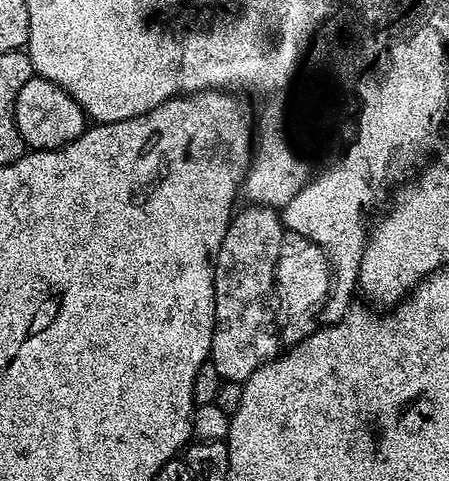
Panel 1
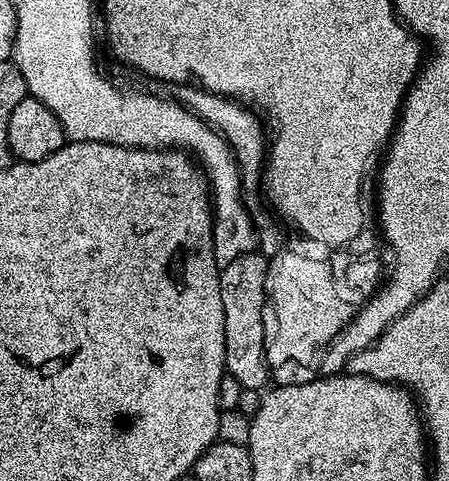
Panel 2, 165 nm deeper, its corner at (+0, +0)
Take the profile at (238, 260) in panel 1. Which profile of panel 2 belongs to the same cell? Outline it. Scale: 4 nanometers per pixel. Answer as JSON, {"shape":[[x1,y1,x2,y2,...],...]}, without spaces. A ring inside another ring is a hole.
{"shape":[[250,252,234,258,220,270,222,310,226,322,226,372,238,380,242,388,263,389,269,383,269,366,264,353,265,288,269,261,263,255]]}

